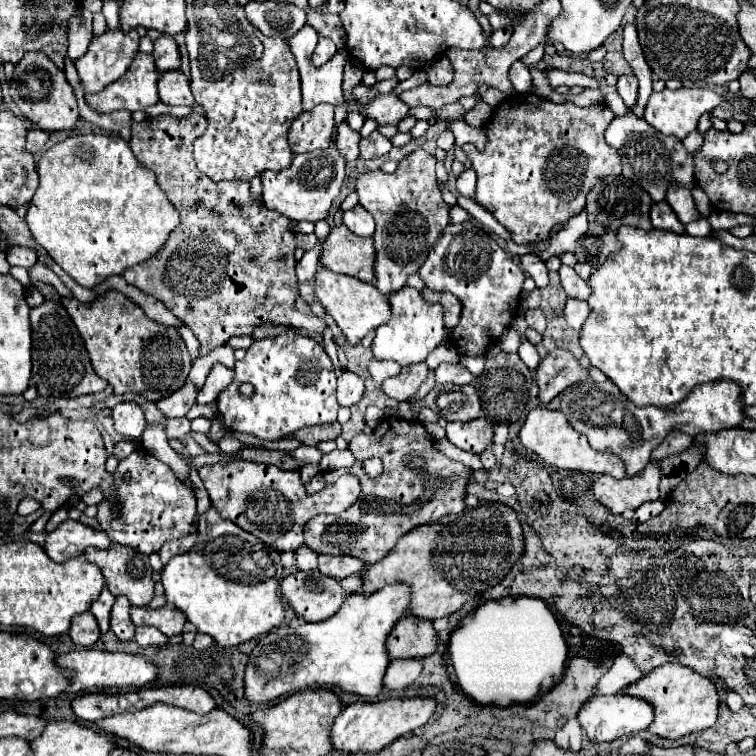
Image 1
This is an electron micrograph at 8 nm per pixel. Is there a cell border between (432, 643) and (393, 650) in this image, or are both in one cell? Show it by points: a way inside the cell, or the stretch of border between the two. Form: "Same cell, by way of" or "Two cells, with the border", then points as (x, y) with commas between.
Same cell, by way of (413, 639)

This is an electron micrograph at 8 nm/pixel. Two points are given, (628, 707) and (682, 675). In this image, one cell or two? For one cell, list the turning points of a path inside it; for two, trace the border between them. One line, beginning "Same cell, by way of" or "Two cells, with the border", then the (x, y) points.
Two cells, with the border (623, 693), (629, 694), (633, 697), (643, 698), (645, 701), (648, 701), (653, 706), (654, 719), (652, 725), (647, 730)

